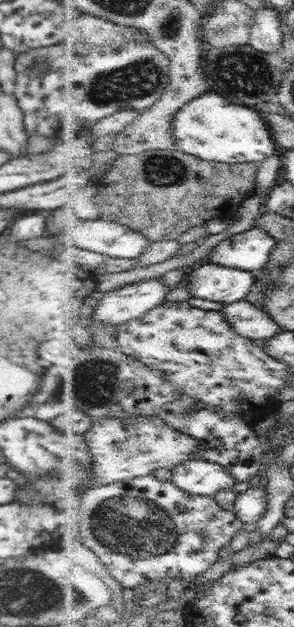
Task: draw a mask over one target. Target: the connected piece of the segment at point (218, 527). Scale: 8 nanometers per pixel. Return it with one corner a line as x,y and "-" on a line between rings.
149,474
87,489
81,500
78,528
81,547
95,551
97,561
124,588
137,588
149,580
171,584
175,578
180,578
186,587
192,587
197,576
217,564
221,550
233,542
233,538
245,528
245,522
238,518
235,510
223,508
216,497
193,494
183,490
174,480
162,482
157,476

